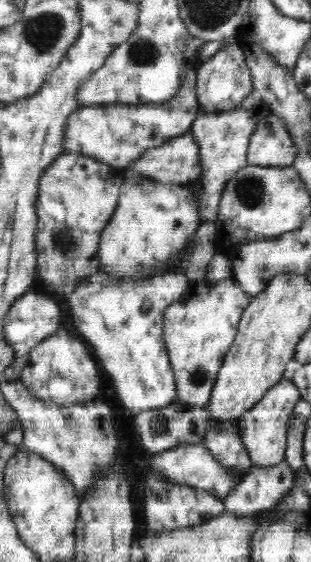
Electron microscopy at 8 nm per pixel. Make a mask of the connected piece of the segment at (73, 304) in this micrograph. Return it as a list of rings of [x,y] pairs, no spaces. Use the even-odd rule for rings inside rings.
[[[99,271],[68,291],[67,307],[73,329],[81,333],[81,339],[91,347],[99,367],[113,379],[121,405],[131,414],[163,408],[177,400],[175,373],[163,338],[164,314],[169,306],[187,293],[190,286],[183,271],[143,279],[117,279],[117,276],[111,277]],[[111,285],[119,286],[117,307],[123,317],[107,317],[109,311],[91,309],[91,297],[95,297],[95,293],[103,293],[103,289],[111,289]]]

